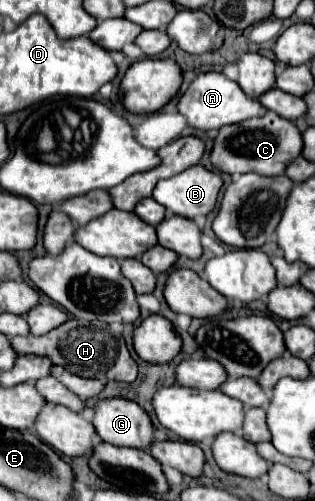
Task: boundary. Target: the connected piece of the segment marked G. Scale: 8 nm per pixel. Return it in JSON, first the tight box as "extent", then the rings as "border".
{"extent":[94,399,156,451],"border":[[[102,399],[96,405],[94,427],[102,441],[118,447],[146,451],[156,441],[148,413],[128,399]]]}

